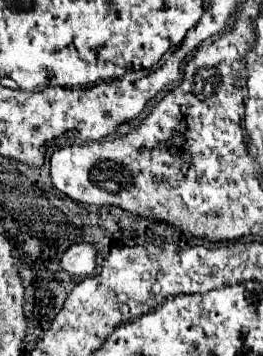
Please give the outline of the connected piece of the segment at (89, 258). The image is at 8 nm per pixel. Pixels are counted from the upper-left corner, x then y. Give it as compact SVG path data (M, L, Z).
M77 244L69 246L61 256L61 268L71 274L83 278L85 274L93 274L95 270L95 246L93 244Z

